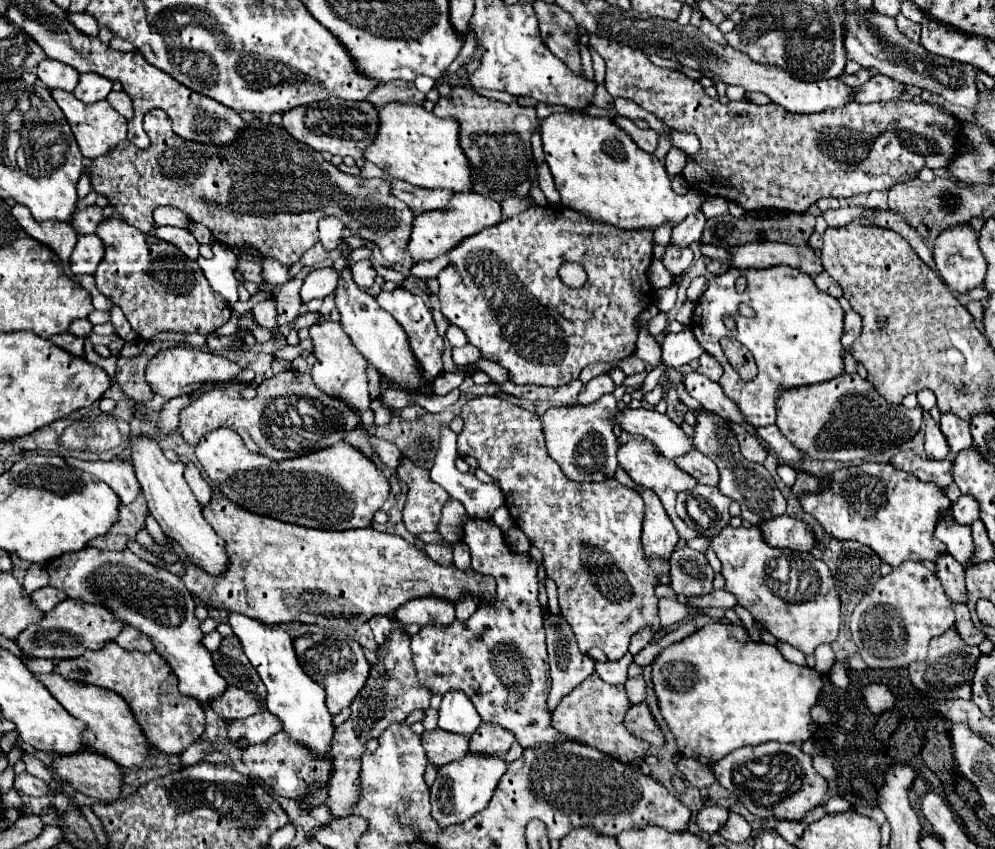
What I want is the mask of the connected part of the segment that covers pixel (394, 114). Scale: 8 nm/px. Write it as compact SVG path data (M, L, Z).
M391 103L379 109L379 135L365 151L365 159L381 167L389 177L423 189L471 191L471 163L459 145L459 123L441 119L419 105Z

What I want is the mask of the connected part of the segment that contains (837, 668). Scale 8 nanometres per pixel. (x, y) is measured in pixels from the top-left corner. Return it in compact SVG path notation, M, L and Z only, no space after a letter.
M835 663L835 665L831 667L829 677L831 677L831 681L833 681L837 687L847 689L847 687L849 687L849 675L847 675L847 671L849 671L849 665L847 665L847 663Z

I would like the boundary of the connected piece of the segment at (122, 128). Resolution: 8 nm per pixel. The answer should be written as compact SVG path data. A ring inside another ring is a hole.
M53 89L51 91L53 99L57 101L57 105L61 107L61 111L65 113L71 129L73 129L73 135L79 143L79 149L83 153L85 159L95 159L103 153L109 153L111 149L115 149L115 145L119 145L121 141L127 139L127 119L123 115L119 115L109 101L97 101L97 103L91 103L91 105L85 105L83 101L79 101L73 93L67 93L67 91L59 91L59 89Z

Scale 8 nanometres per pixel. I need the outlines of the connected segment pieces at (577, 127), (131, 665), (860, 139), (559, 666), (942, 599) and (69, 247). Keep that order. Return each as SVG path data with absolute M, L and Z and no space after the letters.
M553 113L541 121L541 139L545 161L553 173L563 205L597 221L619 225L619 229L655 229L665 221L677 225L705 201L705 195L693 189L677 195L665 165L655 155L639 149L609 117Z
M109 641L103 649L87 651L79 657L61 659L55 669L67 681L79 681L81 685L97 685L119 693L135 713L135 719L143 727L147 739L165 753L181 753L193 745L205 729L205 713L191 697L183 697L177 689L177 677L171 667L155 653L127 651L117 641Z
M597 33L591 35L589 43L607 63L605 83L613 97L627 97L661 119L667 127L683 133L695 133L699 137L701 151L697 157L689 157L683 169L685 181L705 195L719 195L727 201L737 201L747 211L785 209L803 213L821 197L851 197L869 191L885 191L897 183L915 179L925 165L929 169L945 167L955 155L957 141L953 135L959 131L957 121L935 103L929 105L925 101L909 99L869 105L851 103L843 105L843 109L827 109L811 115L789 113L775 103L755 105L745 99L741 101L741 107L739 103L721 105L705 93L699 81L689 79L681 71L653 65L639 49L619 45L619 41L599 37Z
M549 615L543 621L545 627L545 635L547 635L547 653L549 653L549 665L551 665L551 693L549 693L549 711L553 713L555 707L559 705L559 701L579 683L583 683L593 671L597 661L593 657L589 657L587 653L581 653L577 641L575 641L575 633L571 633L571 625L567 625L567 619L563 615Z
M905 561L899 567L895 567L889 575L881 577L875 583L875 589L861 599L861 603L851 613L849 629L859 649L859 655L871 669L899 669L911 665L913 661L923 661L927 657L927 643L935 635L941 635L947 629L951 629L953 623L955 623L953 601L947 597L935 573L917 561Z
M13 205L11 215L19 221L19 225L33 239L47 245L61 261L63 261L63 271L72 278L73 274L69 269L69 258L77 241L77 233L69 223L55 223L55 221L45 221L37 223L29 209L25 205Z

